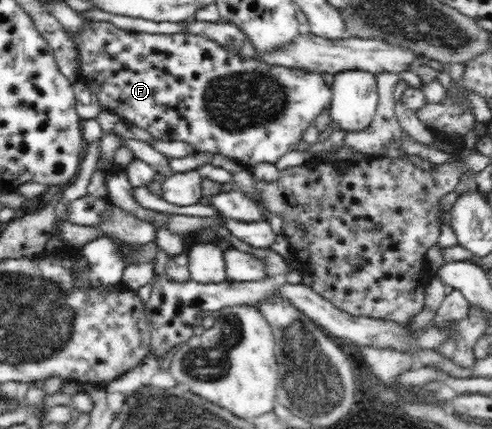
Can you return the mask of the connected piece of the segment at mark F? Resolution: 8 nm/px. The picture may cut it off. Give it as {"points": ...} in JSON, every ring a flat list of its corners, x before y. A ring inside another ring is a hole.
{"points":[[99,21,90,22,89,26,79,29,79,32,66,31,68,39,74,43,77,55,80,60,79,78,88,85,98,83,100,91,94,91,100,97,100,106,104,111,115,113,129,125,140,127,160,141,185,141,196,149,196,151,209,151,210,153,224,155,230,159,236,159,247,167,260,164,262,162,275,163,282,155,288,152,288,147,298,143,308,127,308,123,315,120,316,115,331,105,332,92,322,81,318,73,308,73,302,69,288,69,286,66,266,65,263,61,256,61,252,57,242,57,241,54,234,54,225,46,218,45,215,41,210,41,201,34,175,33,175,34,150,34,144,32,133,32,121,29,111,22]]}

